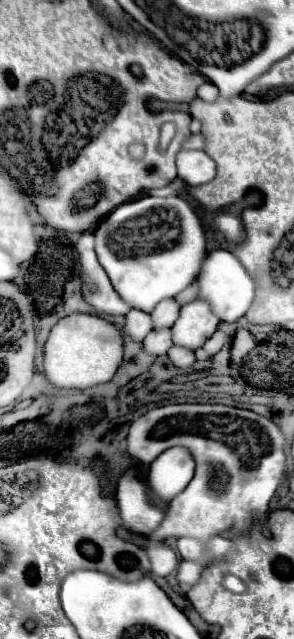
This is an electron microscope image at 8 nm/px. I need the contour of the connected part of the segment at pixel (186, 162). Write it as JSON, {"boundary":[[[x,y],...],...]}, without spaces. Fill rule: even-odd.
{"boundary":[[[180,150],[176,166],[178,176],[190,186],[206,184],[216,176],[216,164],[204,150]]]}

